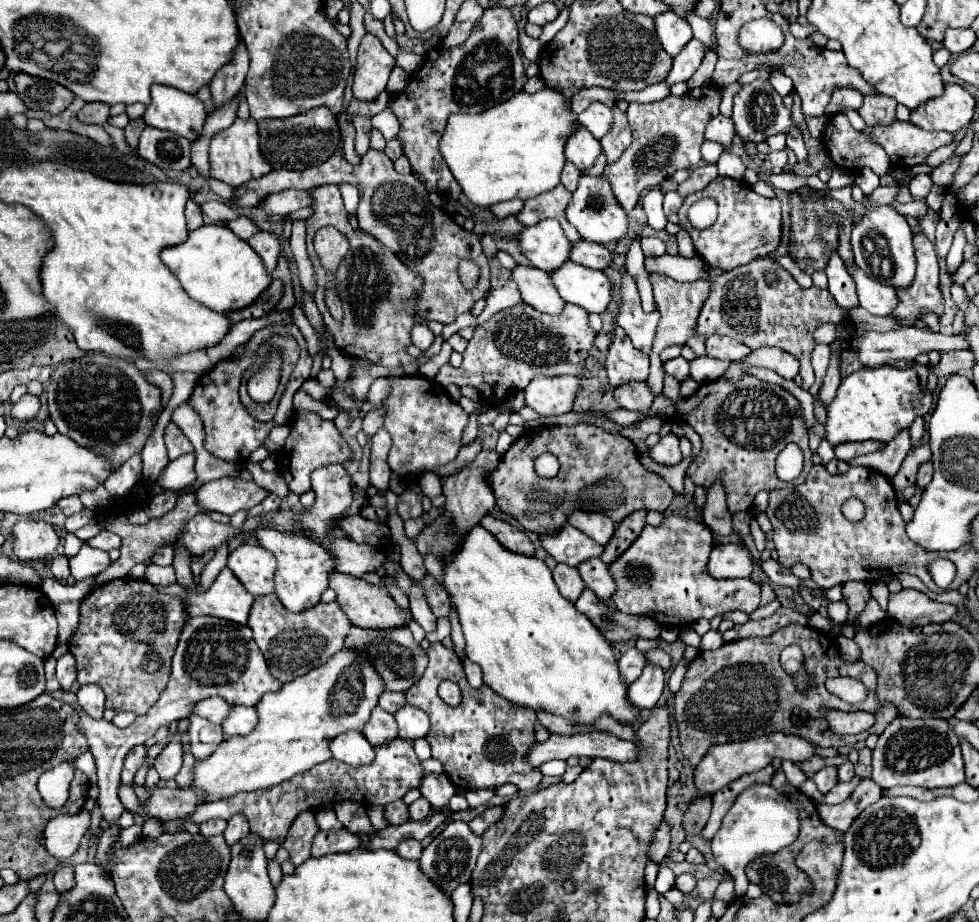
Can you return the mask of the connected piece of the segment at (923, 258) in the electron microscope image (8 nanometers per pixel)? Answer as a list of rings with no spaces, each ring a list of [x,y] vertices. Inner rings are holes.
[[[925,234],[915,236],[913,242],[917,256],[917,274],[911,286],[897,290],[903,304],[893,312],[893,316],[897,316],[903,326],[913,326],[919,312],[923,310],[933,310],[935,314],[943,312],[943,298],[939,290],[939,260],[935,246]]]

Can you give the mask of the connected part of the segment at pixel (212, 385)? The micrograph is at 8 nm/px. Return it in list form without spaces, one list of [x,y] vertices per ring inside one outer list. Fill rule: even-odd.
[[[245,356],[239,358],[227,358],[221,360],[213,370],[203,374],[189,398],[193,408],[199,412],[203,424],[205,424],[205,448],[223,458],[223,460],[241,460],[245,462],[249,454],[263,444],[269,430],[275,426],[275,422],[285,422],[287,418],[273,418],[271,422],[259,422],[255,420],[245,406],[239,400],[239,382],[241,382],[241,360],[245,362]]]

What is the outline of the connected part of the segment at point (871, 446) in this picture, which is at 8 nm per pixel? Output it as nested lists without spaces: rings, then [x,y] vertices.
[[[869,440],[869,442],[847,442],[847,444],[839,444],[835,446],[835,456],[839,460],[853,460],[857,456],[865,456],[871,452],[877,452],[885,446],[885,442],[877,442],[877,440]]]

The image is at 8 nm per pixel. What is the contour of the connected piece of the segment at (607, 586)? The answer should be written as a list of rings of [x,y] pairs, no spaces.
[[[599,558],[579,564],[577,570],[579,570],[585,586],[589,590],[593,590],[601,600],[611,598],[611,594],[615,592],[615,582],[613,582],[611,574],[607,572],[607,566]]]

